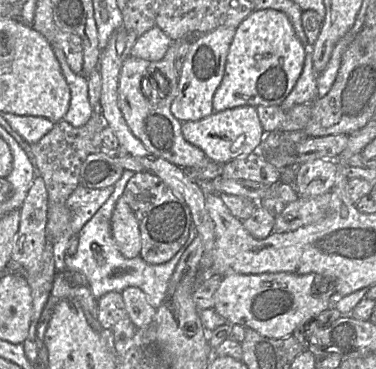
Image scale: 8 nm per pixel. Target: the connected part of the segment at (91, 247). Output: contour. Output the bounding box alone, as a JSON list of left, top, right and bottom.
[64,170,197,309]

